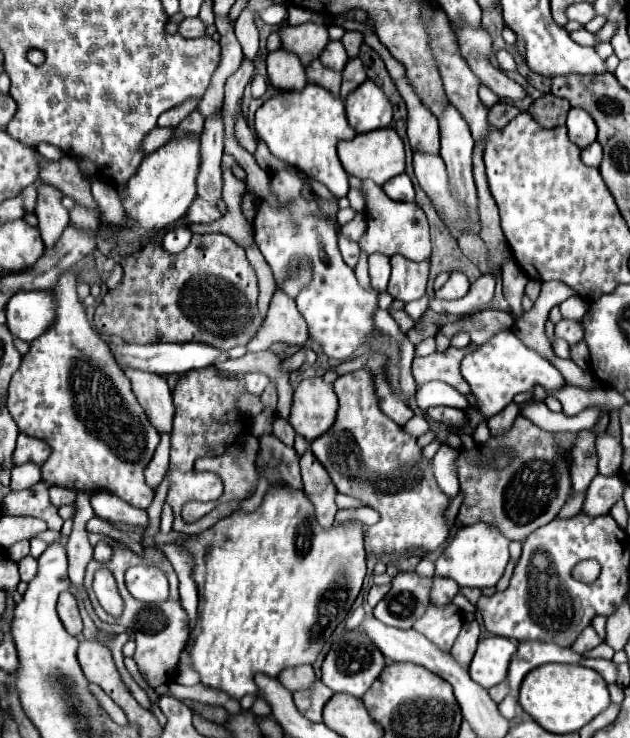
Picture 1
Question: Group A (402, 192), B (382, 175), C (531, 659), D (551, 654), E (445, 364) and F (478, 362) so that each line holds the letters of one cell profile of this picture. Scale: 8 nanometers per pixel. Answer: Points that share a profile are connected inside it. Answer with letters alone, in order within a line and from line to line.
A
B
C D
E
F

